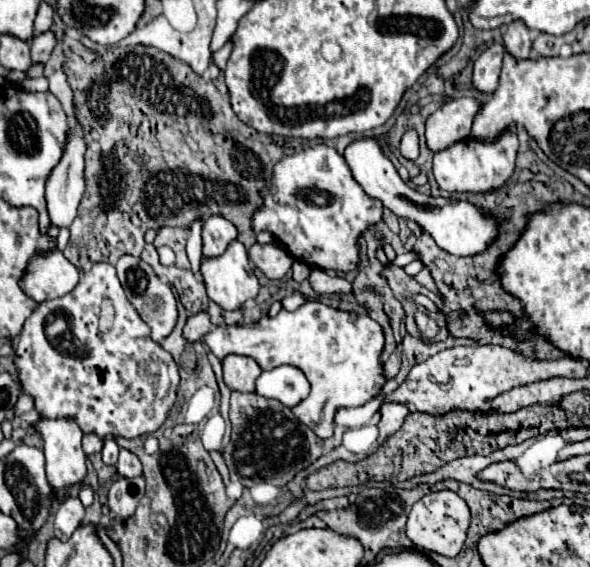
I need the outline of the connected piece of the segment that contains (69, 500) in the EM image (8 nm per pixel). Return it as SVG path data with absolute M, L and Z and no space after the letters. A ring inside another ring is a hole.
M66 497L64 503L58 507L54 517L54 531L56 537L66 541L74 533L74 529L82 523L84 517L84 505L78 497Z

